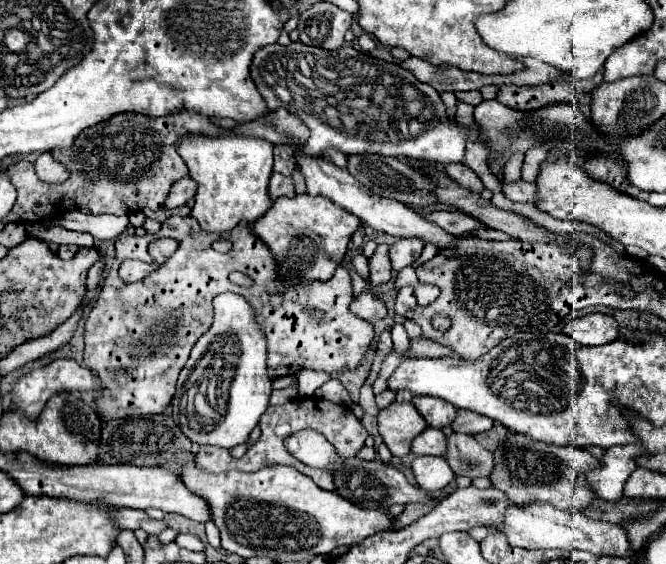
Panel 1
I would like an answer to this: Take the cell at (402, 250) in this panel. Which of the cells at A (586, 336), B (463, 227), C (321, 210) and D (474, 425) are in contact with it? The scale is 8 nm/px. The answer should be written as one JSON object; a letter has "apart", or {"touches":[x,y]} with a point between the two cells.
{"A":"apart","B":"apart","C":"apart","D":"apart"}

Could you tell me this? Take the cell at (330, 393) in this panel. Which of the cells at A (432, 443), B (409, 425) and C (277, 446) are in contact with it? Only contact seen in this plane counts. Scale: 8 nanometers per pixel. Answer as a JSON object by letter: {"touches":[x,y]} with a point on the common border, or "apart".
{"A":"apart","B":"apart","C":{"touches":[331,401]}}

